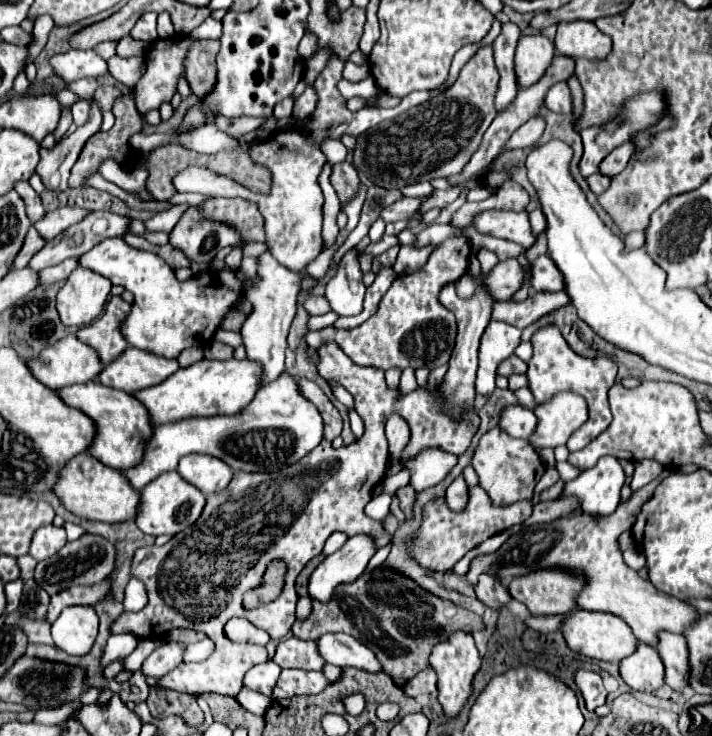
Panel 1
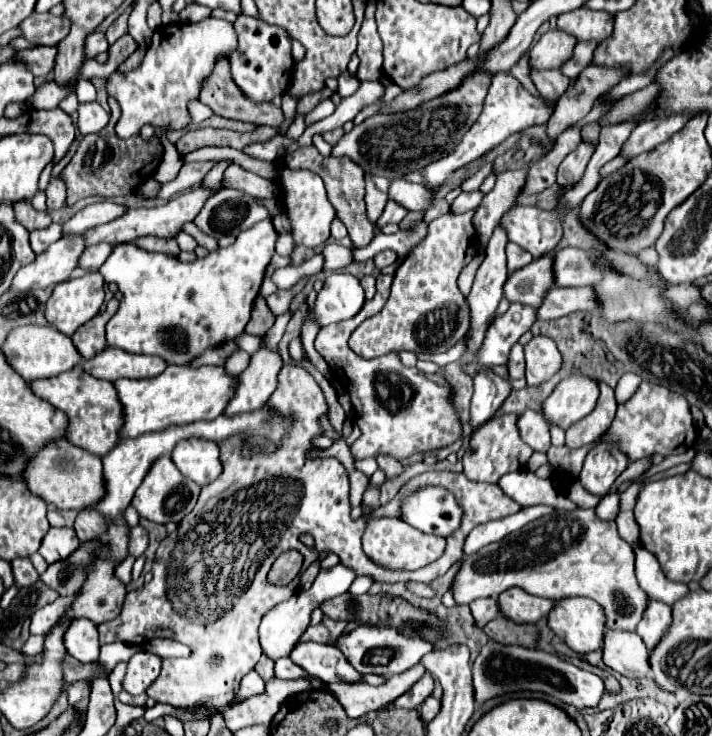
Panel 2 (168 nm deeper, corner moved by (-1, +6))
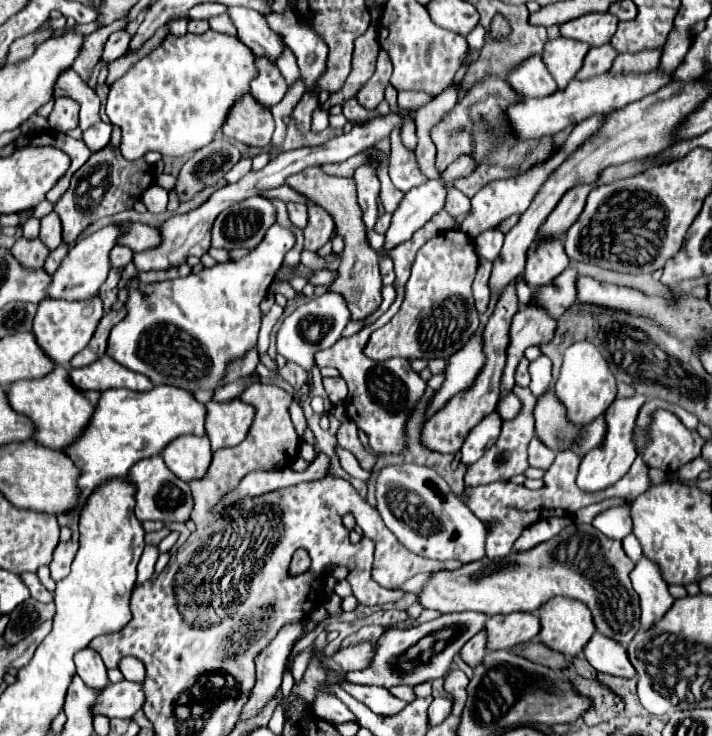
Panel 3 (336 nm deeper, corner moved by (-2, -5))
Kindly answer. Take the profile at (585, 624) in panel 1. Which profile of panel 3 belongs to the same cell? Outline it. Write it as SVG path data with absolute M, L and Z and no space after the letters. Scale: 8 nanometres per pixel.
M560 595L548 599L542 609L538 609L538 617L540 641L564 655L578 655L586 645L586 639L596 631L592 613L586 605Z

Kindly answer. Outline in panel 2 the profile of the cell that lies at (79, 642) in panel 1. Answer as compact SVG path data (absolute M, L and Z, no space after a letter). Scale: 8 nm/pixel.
M75 618L63 636L67 652L79 662L95 662L99 658L99 638L97 624L87 618Z

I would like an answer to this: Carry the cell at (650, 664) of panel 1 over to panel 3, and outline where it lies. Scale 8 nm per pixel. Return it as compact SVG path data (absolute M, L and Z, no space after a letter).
M594 633L590 637L590 641L584 645L584 657L600 673L624 679L634 677L634 667L626 659L626 647L614 643L612 639L606 639L602 633Z

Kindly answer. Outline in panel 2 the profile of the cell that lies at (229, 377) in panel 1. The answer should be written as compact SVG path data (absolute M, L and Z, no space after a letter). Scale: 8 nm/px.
M167 366L163 374L157 378L145 380L115 380L115 388L119 392L119 400L125 408L125 426L123 438L135 438L145 432L157 432L167 426L197 422L197 420L213 420L225 412L229 400L235 396L239 376L233 376L225 370L225 366Z

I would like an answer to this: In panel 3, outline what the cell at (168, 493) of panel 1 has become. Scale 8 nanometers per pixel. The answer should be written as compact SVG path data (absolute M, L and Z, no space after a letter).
M160 455L134 463L134 467L130 467L130 471L126 475L126 481L136 487L136 495L134 495L136 509L134 509L134 513L140 521L184 523L190 519L192 505L194 505L192 495L190 495L190 487L186 481L172 475L172 471L164 465L164 459Z

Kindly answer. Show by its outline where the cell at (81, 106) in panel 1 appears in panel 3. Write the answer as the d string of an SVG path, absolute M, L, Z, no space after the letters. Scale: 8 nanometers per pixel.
M100 121L100 123L92 125L92 127L84 133L84 143L88 145L88 149L90 149L92 153L96 153L96 151L104 149L104 147L110 143L110 135L112 135L112 125Z

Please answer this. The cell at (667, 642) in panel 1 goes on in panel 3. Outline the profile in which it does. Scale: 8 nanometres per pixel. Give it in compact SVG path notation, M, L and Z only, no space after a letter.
M642 557L634 571L630 573L634 591L640 597L642 607L642 627L650 627L658 621L674 603L674 597L668 593L668 583L662 579L658 563Z

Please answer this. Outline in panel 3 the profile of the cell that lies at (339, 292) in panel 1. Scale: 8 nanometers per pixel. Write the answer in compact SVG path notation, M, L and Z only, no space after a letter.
M328 291L320 297L314 297L312 301L304 303L304 305L296 307L296 311L282 321L282 325L276 333L276 351L286 361L296 363L298 367L310 371L314 367L316 351L332 347L340 339L340 333L344 331L348 321L350 321L350 311L346 307L346 301L340 295L334 295Z

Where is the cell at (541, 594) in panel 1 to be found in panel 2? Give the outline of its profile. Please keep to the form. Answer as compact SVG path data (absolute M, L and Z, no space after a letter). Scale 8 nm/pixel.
M517 586L499 594L501 612L515 622L535 624L537 620L541 620L543 616L547 616L553 610L553 604L555 604L553 600L533 596L533 594L525 592L523 588L517 588Z

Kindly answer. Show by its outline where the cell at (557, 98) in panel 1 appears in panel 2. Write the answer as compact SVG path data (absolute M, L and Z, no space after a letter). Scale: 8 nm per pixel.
M543 70L543 72L531 72L531 80L535 82L539 94L547 100L559 100L567 86L571 84L571 78L563 76L561 70Z

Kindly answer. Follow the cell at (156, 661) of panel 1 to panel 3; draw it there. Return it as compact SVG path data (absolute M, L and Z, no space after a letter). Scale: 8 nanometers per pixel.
M120 681L116 685L108 685L98 699L94 701L92 715L106 715L108 719L114 717L132 717L142 707L142 685L132 681Z

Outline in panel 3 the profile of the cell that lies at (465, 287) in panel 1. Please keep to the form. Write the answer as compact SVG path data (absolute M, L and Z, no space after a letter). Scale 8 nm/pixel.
M480 259L478 273L476 273L476 279L474 279L474 299L476 299L478 313L486 313L488 303L490 303L490 287L488 287L490 271L492 271L492 261Z

